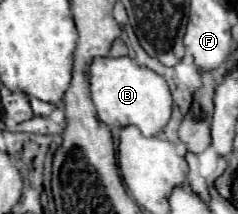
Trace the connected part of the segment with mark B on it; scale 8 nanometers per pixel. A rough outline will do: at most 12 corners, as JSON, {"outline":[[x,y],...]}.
{"outline":[[93,58],[91,100],[109,128],[157,136],[171,92],[153,70]]}

